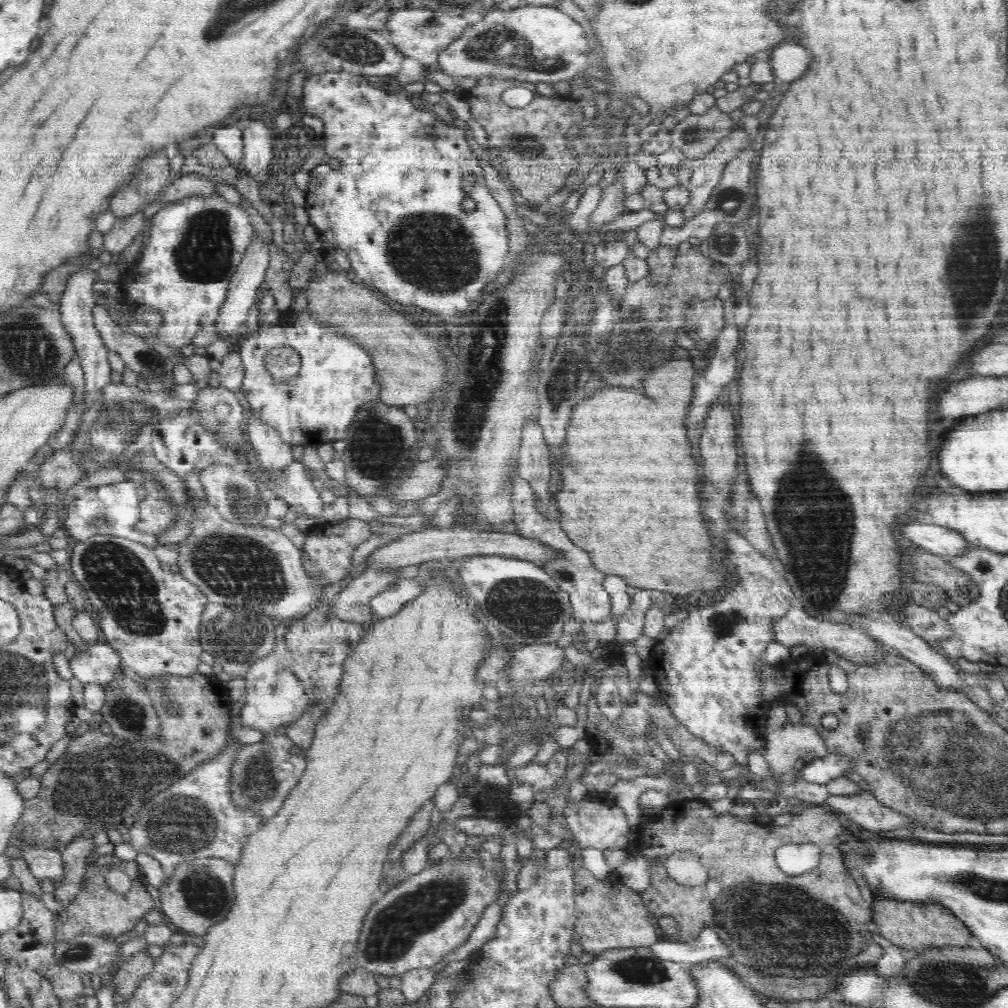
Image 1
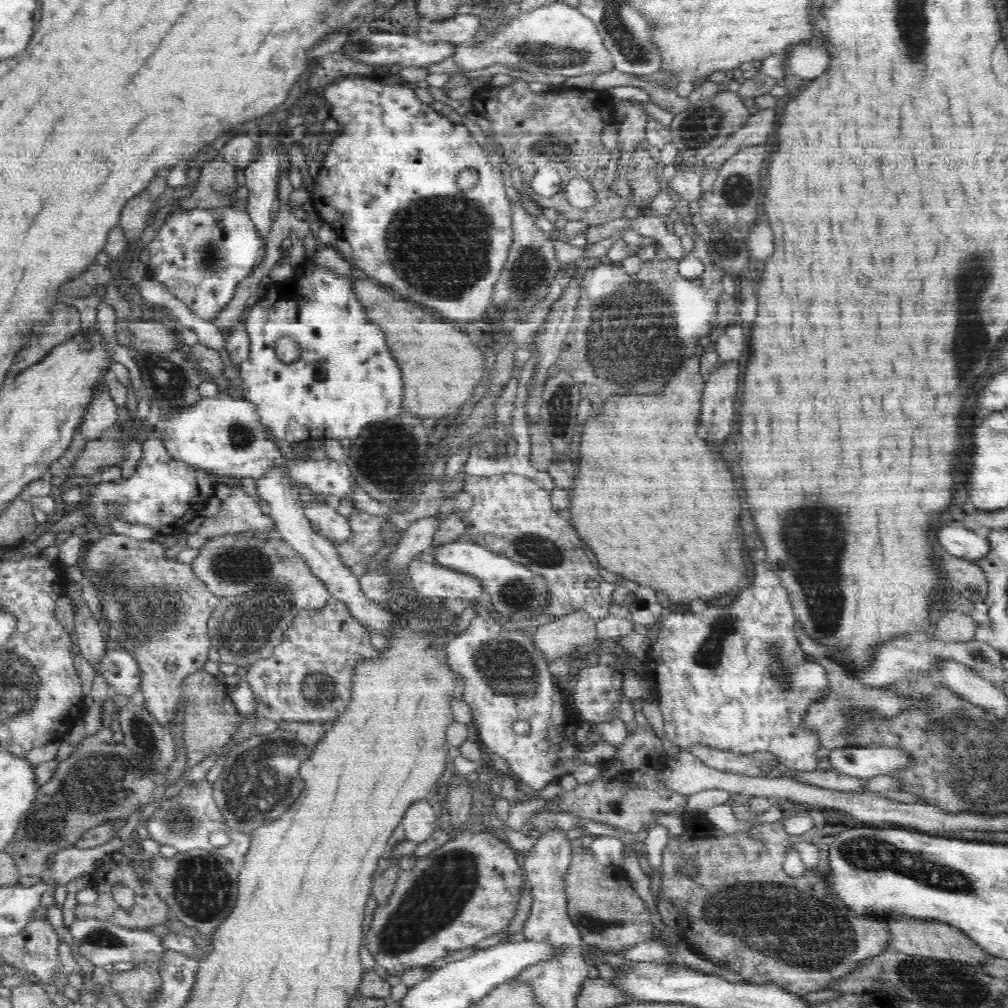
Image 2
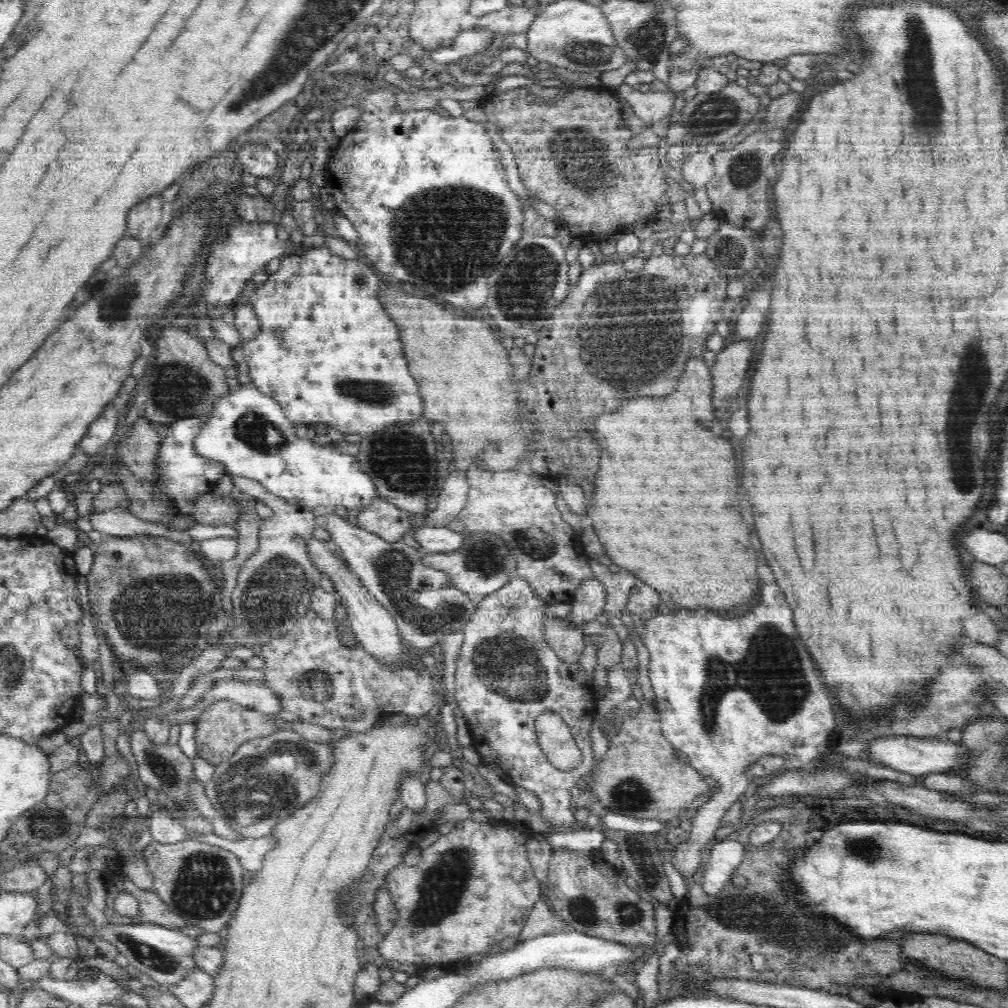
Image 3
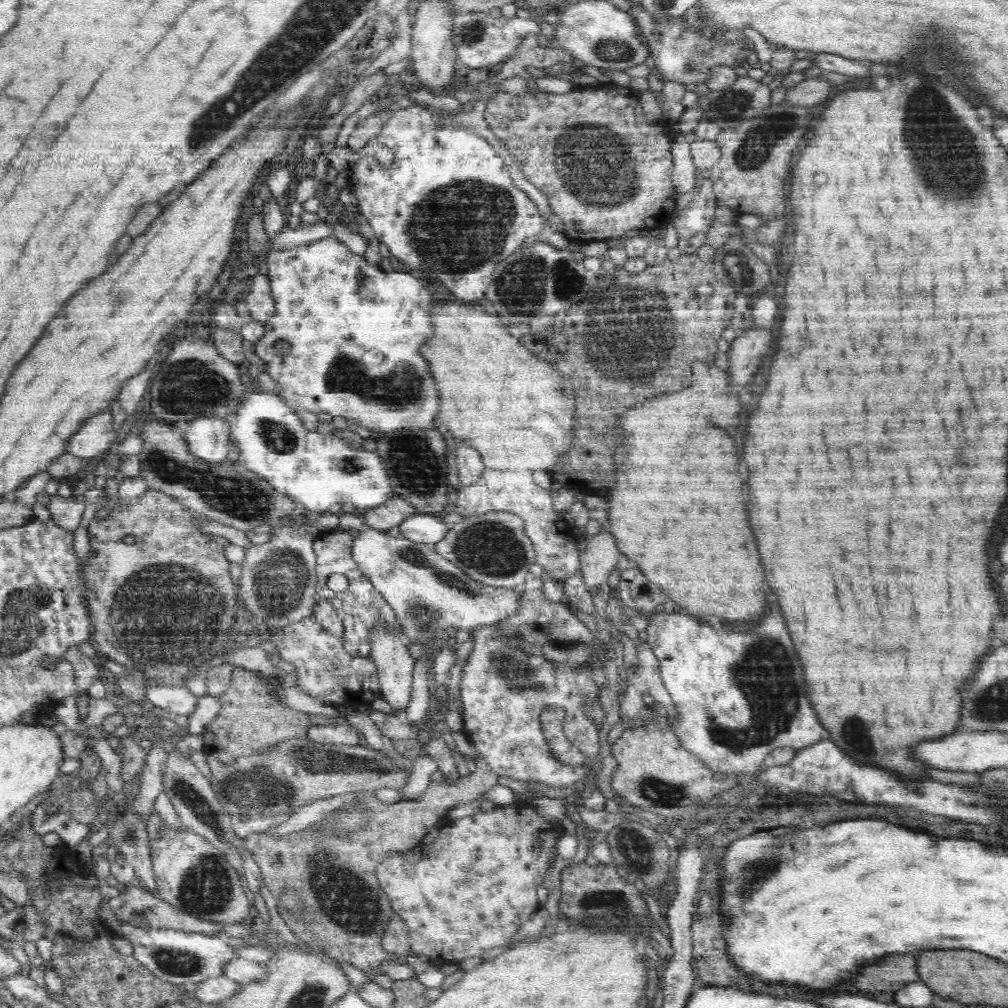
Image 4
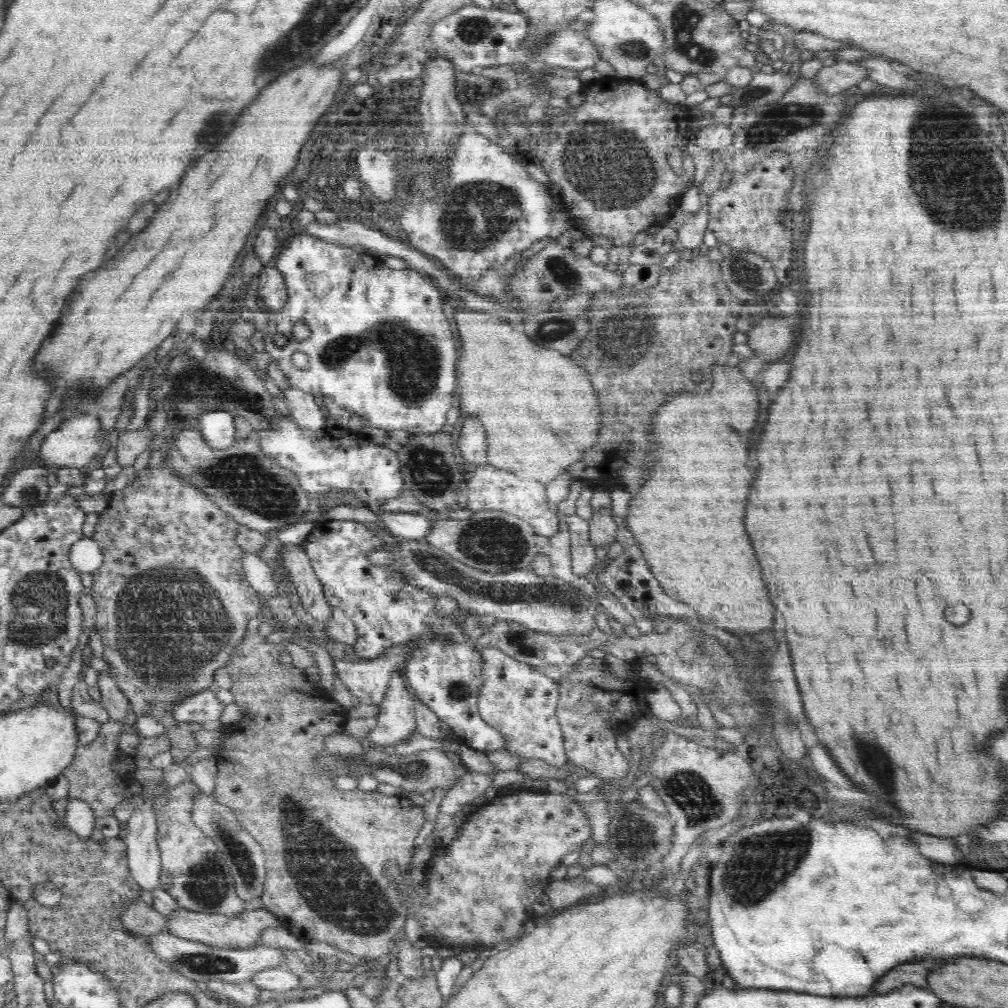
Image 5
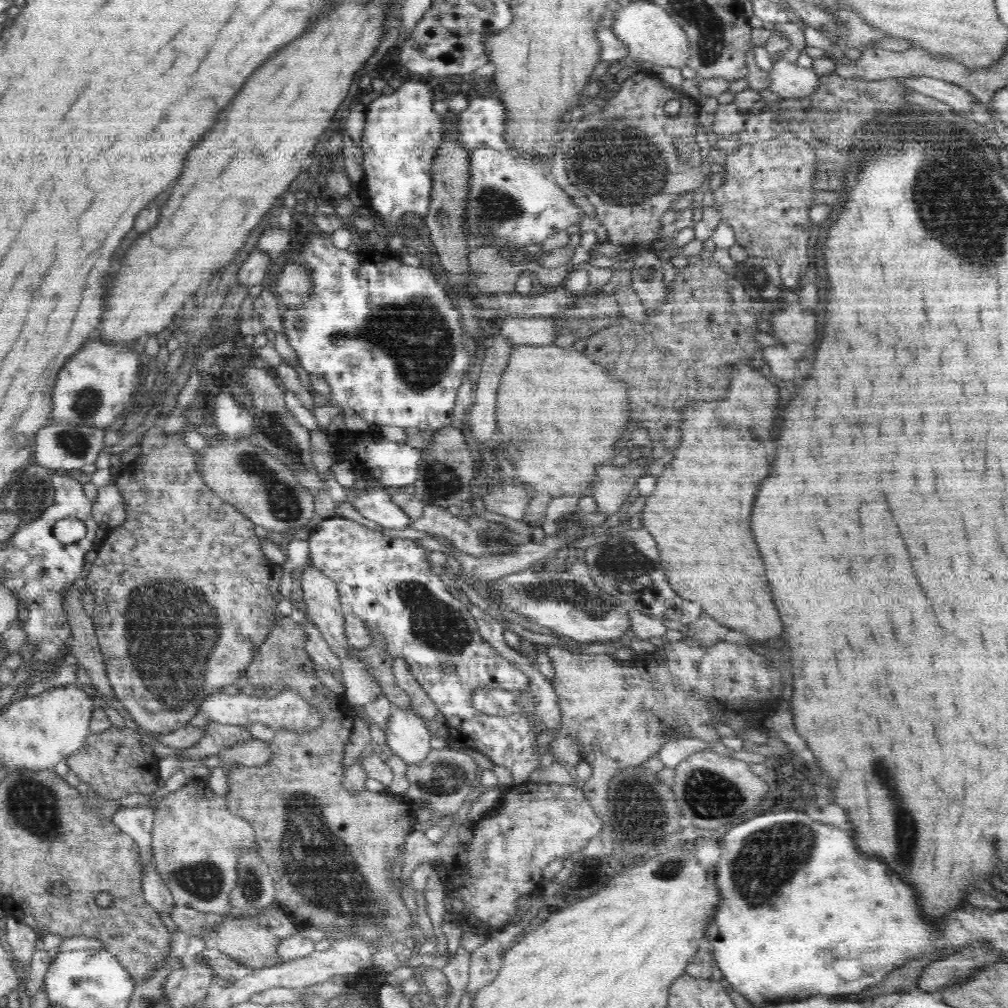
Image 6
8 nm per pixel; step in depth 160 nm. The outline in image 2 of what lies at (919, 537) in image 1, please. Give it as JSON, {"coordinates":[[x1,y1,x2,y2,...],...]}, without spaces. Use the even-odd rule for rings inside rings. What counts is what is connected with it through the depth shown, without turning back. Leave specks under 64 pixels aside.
{"coordinates":[[956,524,942,526,936,532,936,538,940,538,940,546,948,554,973,562,986,557,990,550,987,538,980,537,976,532]]}

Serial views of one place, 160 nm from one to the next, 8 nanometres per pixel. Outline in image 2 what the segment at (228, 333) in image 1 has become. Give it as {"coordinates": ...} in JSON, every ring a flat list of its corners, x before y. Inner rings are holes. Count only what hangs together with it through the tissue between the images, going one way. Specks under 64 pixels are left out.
{"coordinates":[[261,138,260,145,259,155,243,168,249,192,245,209,260,233,267,238,278,203,278,154,268,145,264,146]]}

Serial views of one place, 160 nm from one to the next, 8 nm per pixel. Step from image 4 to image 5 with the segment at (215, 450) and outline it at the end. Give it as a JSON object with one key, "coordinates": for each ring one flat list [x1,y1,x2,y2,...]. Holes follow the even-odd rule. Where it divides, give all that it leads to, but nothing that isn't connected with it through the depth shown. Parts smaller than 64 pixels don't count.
{"coordinates":[[212,410,202,414,197,430,212,449,225,450,236,441,233,414,224,410]]}

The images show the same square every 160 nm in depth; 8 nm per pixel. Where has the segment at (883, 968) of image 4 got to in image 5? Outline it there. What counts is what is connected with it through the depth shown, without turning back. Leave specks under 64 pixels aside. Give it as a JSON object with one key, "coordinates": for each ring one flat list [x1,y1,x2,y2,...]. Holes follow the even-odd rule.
{"coordinates":[[926,958,920,962,907,962,895,966,876,982,872,992,873,994,886,994,906,985,926,989,928,986,927,978,932,974,932,970,936,970,944,964,948,964,948,962,944,962,944,960,940,962,940,958,934,958,934,960]]}

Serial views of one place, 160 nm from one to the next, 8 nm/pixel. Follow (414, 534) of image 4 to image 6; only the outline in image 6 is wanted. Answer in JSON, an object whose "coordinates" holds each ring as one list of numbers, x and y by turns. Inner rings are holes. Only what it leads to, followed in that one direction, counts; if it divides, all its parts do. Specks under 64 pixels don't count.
{"coordinates":[[384,488,366,490,365,494,361,494,354,497,352,502,353,507,368,520,376,522,383,528,408,528,410,526,411,518,395,503,392,502,388,495,388,490]]}

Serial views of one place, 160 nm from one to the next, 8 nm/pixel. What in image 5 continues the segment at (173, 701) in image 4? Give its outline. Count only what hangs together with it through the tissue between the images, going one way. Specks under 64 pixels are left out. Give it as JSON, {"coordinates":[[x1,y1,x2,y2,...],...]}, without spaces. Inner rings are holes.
{"coordinates":[[215,688,201,690,191,698,180,702,180,706,174,710,177,722,202,723,206,720,218,720,225,705,214,695]]}

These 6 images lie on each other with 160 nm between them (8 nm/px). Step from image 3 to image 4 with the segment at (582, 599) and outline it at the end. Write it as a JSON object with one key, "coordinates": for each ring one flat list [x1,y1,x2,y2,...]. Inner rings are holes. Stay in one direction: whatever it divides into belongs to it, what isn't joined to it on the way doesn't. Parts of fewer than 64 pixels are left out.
{"coordinates":[[602,527,602,532,595,537,588,536,587,541,579,541,576,537,576,546,580,551,579,570,583,573,583,581,586,582,588,592,596,592,600,586,604,586,610,576,610,572,618,566,618,548,614,542,614,536]]}

